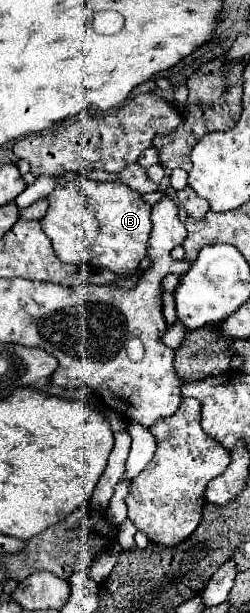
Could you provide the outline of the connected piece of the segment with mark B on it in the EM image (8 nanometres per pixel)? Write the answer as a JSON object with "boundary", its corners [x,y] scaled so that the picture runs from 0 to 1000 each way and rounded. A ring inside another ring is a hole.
{"boundary":[[[308,287],[260,300],[228,300],[188,320],[196,339],[164,359],[172,378],[204,388],[220,418],[252,431],[356,431],[380,440],[436,440],[468,454],[516,454],[556,440],[556,427],[588,418],[588,398],[604,382],[604,343],[612,336],[572,326],[572,320],[492,297],[388,297],[364,290]]]}

